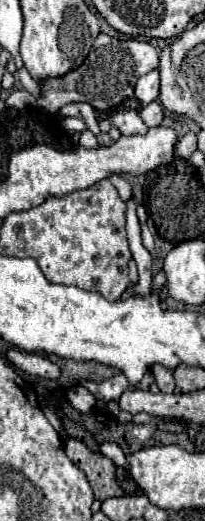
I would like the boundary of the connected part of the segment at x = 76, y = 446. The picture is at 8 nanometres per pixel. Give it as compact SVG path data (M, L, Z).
M75 438L65 442L65 452L85 472L97 500L103 502L113 496L123 496L123 490L115 480L115 464L109 458L91 452L83 442Z

